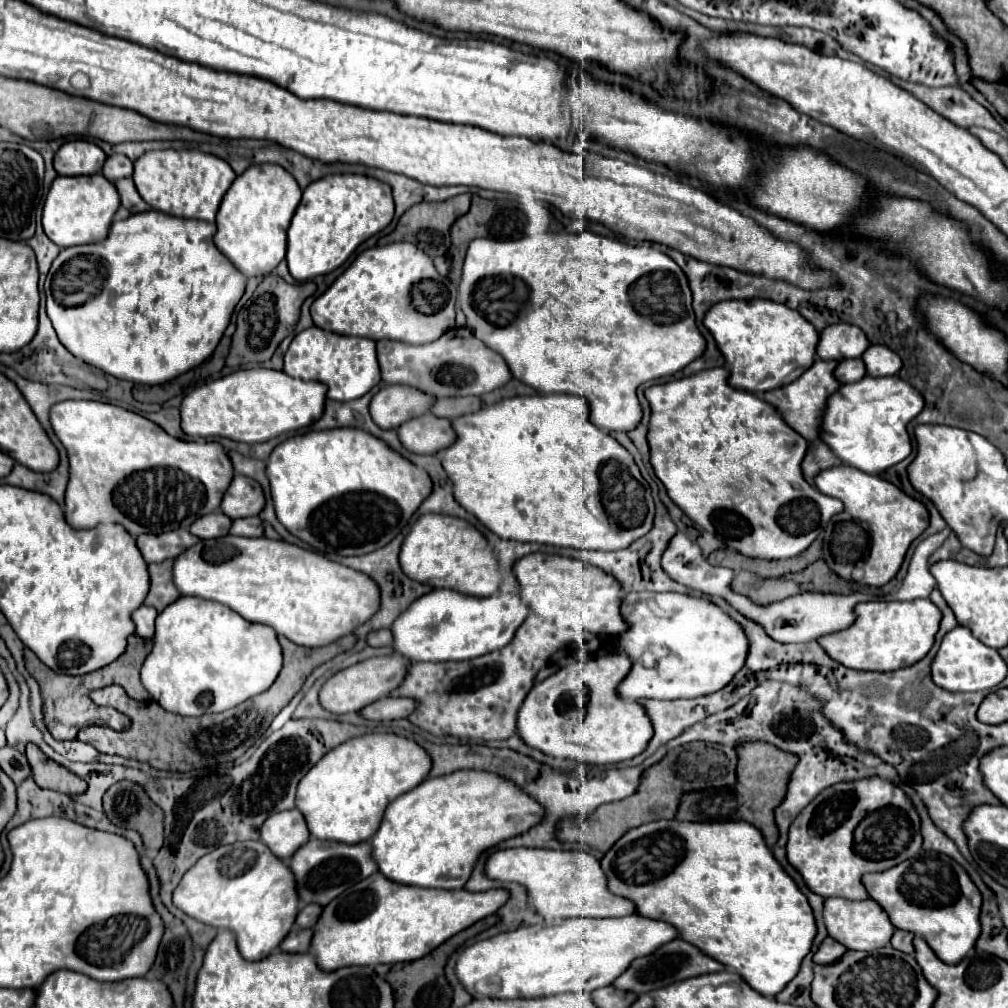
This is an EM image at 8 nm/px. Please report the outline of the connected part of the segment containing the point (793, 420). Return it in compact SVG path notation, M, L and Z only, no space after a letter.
M816 359L814 365L802 373L802 377L798 377L794 383L778 387L774 391L766 391L762 397L772 403L780 415L784 417L784 421L796 429L806 441L814 441L820 435L820 423L822 423L822 415L826 411L826 401L832 393L836 393L840 389L840 381L834 377L834 369L838 367L838 361L822 361Z

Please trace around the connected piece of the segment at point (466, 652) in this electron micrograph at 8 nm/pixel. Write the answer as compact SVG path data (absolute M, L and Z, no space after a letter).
M432 589L426 597L414 601L390 627L394 633L394 651L416 663L474 659L506 647L528 613L528 605L516 593L466 597L464 593L454 593L454 589Z

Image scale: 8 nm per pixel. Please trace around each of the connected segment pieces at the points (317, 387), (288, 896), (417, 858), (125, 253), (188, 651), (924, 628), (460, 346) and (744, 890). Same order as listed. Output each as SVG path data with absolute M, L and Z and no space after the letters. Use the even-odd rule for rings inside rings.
M246 369L195 386L182 401L182 429L192 437L228 437L244 443L262 443L280 433L308 427L322 417L326 385L292 379L284 371Z
M242 841L218 847L198 859L198 863L182 877L180 885L176 887L174 905L196 921L234 931L242 957L248 961L260 961L268 957L272 949L278 949L280 941L292 929L298 915L298 893L294 893L294 875L282 859L278 859L262 841Z
M460 769L436 779L428 777L412 791L394 799L386 809L378 833L372 837L372 857L380 871L396 883L434 889L462 889L482 851L530 831L542 821L542 817L546 817L546 809L542 809L542 805L538 805L528 793L522 793L514 781L506 781L488 771Z
M154 209L144 211L144 213L136 213L130 215L124 221L114 221L110 235L100 241L100 243L90 243L90 245L78 245L78 247L66 247L60 251L60 255L54 259L52 267L50 267L50 285L46 291L46 309L48 309L48 317L58 333L60 343L78 359L82 359L84 363L102 369L104 373L116 377L116 379L126 379L132 383L140 383L140 385L162 385L168 383L172 379L176 379L178 375L198 367L202 361L206 361L212 351L216 349L218 341L222 339L228 323L230 323L230 315L236 307L236 303L240 301L240 297L244 295L246 289L246 277L218 251L218 247L214 245L212 237L216 233L216 225L214 223L206 223L206 221L186 221L180 217L170 217L166 213L158 213Z
M180 597L156 617L156 635L152 653L142 665L142 683L156 703L176 715L200 717L220 713L240 705L242 701L266 691L282 669L282 647L274 629L246 621L226 605L202 601L196 597Z
M918 599L908 603L900 603L900 601L860 603L856 607L856 623L852 627L832 635L824 635L818 639L818 643L832 659L836 659L838 663L846 667L862 669L862 671L894 671L894 669L902 669L902 667L910 667L918 663L932 649L940 619L942 619L942 611L930 599Z
M468 327L450 329L438 341L426 345L410 345L400 341L382 339L378 341L378 363L382 369L382 383L392 385L410 385L434 397L464 397L464 395L484 395L512 379L512 373L504 357L482 341L478 341ZM476 377L476 379L474 379Z
M678 819L652 821L636 829L630 829L602 857L600 863L602 869L606 871L608 889L612 893L634 901L640 915L674 925L682 937L670 941L670 945L662 945L648 957L636 959L628 967L628 971L614 981L614 987L632 991L636 995L704 973L718 973L730 967L738 971L746 979L746 983L750 983L752 989L766 997L774 997L796 977L800 963L810 953L812 941L818 933L816 919L806 895L798 889L794 879L776 861L760 829L746 821L726 821L726 823L686 823L686 821L682 823Z

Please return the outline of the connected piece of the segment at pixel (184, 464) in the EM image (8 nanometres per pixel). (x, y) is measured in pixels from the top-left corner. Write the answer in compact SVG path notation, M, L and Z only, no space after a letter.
M64 401L50 411L54 433L68 449L70 483L66 489L64 513L74 529L94 529L100 523L120 523L132 537L142 533L166 533L190 529L190 525L208 513L218 511L228 485L234 479L232 461L216 441L196 443L180 441L168 435L150 419L122 407L100 401Z

